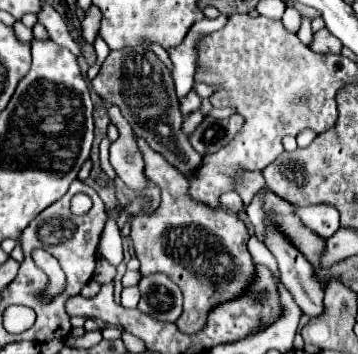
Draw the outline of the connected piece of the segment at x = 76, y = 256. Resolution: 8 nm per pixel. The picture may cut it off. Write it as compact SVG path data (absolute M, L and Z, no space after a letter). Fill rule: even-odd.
M80 179L72 181L68 193L66 193L62 199L58 199L56 203L52 203L48 209L44 209L44 211L24 229L24 233L22 233L22 237L20 237L20 243L22 243L22 249L24 249L24 261L20 263L20 271L18 271L20 279L16 279L16 283L28 283L28 287L32 287L32 291L44 291L44 289L48 287L48 275L42 273L42 271L34 265L34 261L32 261L32 257L30 257L30 255L32 255L32 249L38 249L38 247L40 247L40 249L52 253L52 255L58 259L58 263L60 263L60 267L62 267L62 271L64 271L64 275L66 275L66 287L64 287L66 293L64 293L64 299L66 299L68 295L80 293L80 289L82 289L82 287L92 279L92 275L94 275L94 267L96 267L96 247L98 247L100 233L102 233L106 221L108 221L108 215L106 215L106 211L104 211L104 203L102 203L102 199L98 197L98 193L96 193L90 185L82 183ZM76 193L86 193L86 195L90 195L92 201L94 201L94 207L92 207L90 213L86 213L84 217L76 217L76 215L70 213L70 199L72 199Z

